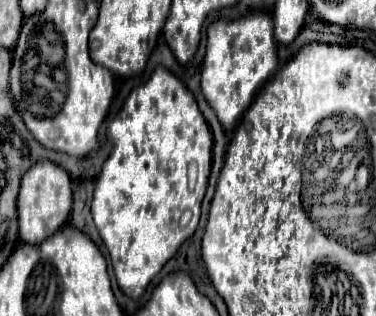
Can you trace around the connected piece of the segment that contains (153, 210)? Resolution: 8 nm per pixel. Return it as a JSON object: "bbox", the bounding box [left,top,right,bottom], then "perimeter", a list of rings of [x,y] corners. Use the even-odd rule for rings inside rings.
{"bbox":[91,66,213,298],"perimeter":[[[159,66],[143,86],[129,94],[123,110],[111,122],[107,138],[113,152],[95,182],[91,214],[111,254],[121,292],[129,298],[139,298],[197,228],[211,172],[213,136],[193,94],[176,76]],[[169,84],[173,86],[171,92],[167,92]],[[191,164],[197,166],[193,186],[189,184]],[[185,210],[193,212],[193,224],[181,228],[179,220]]]}

